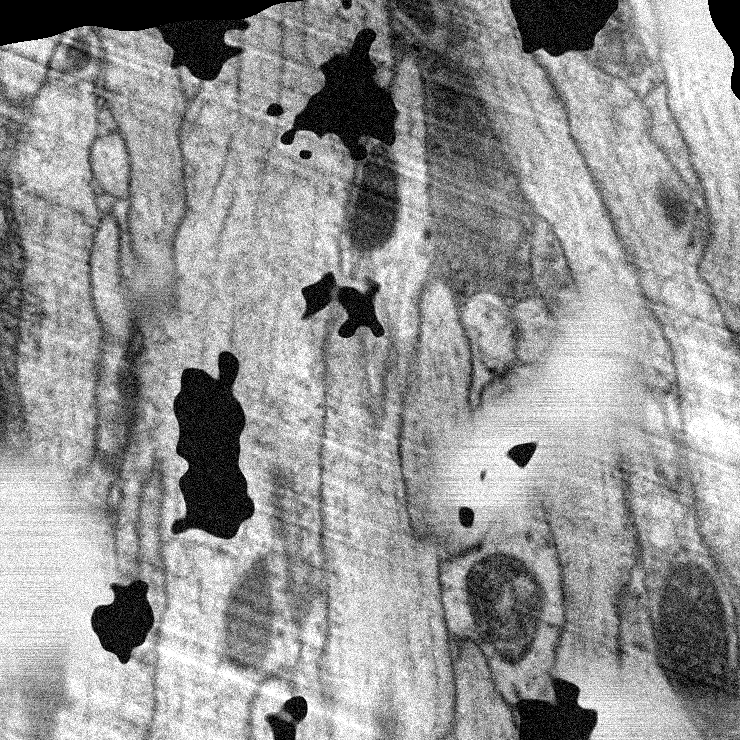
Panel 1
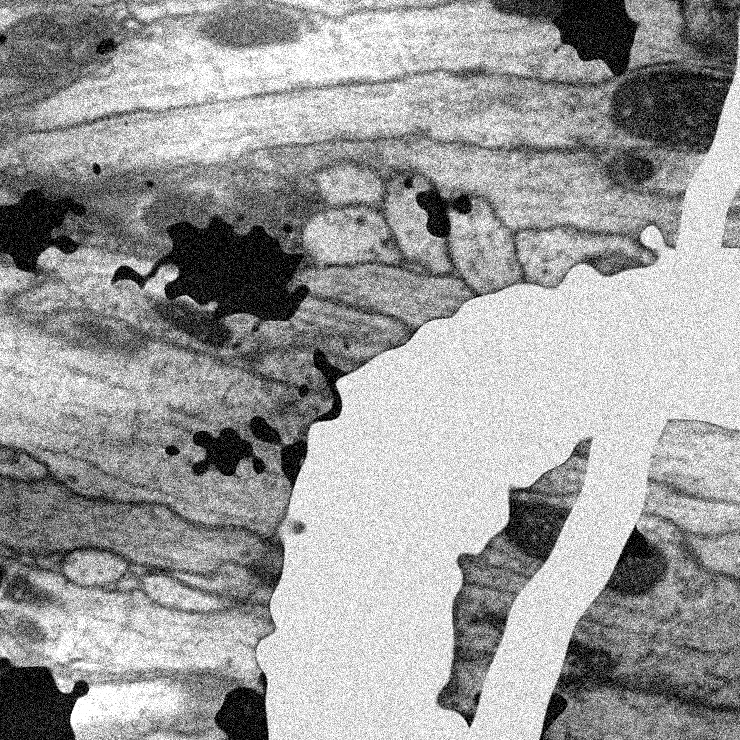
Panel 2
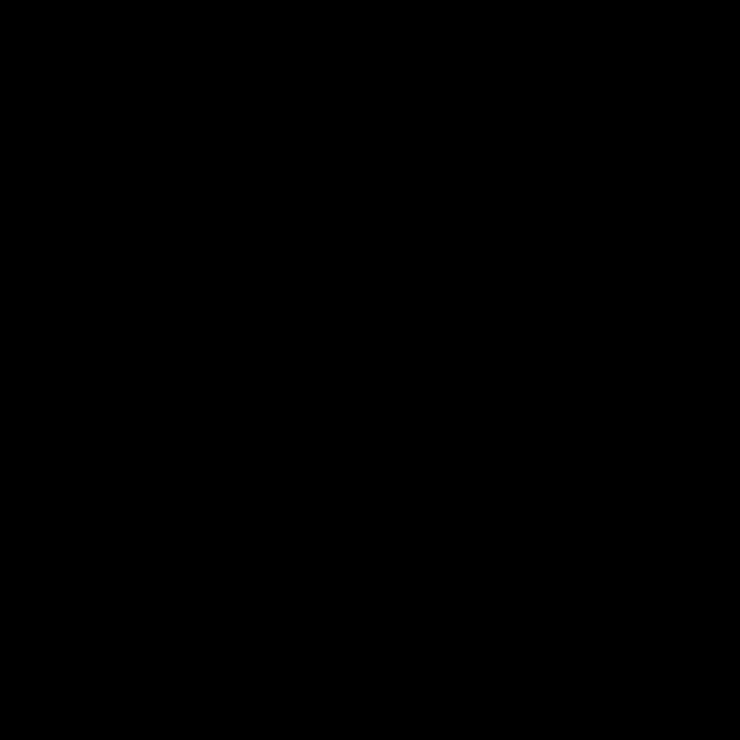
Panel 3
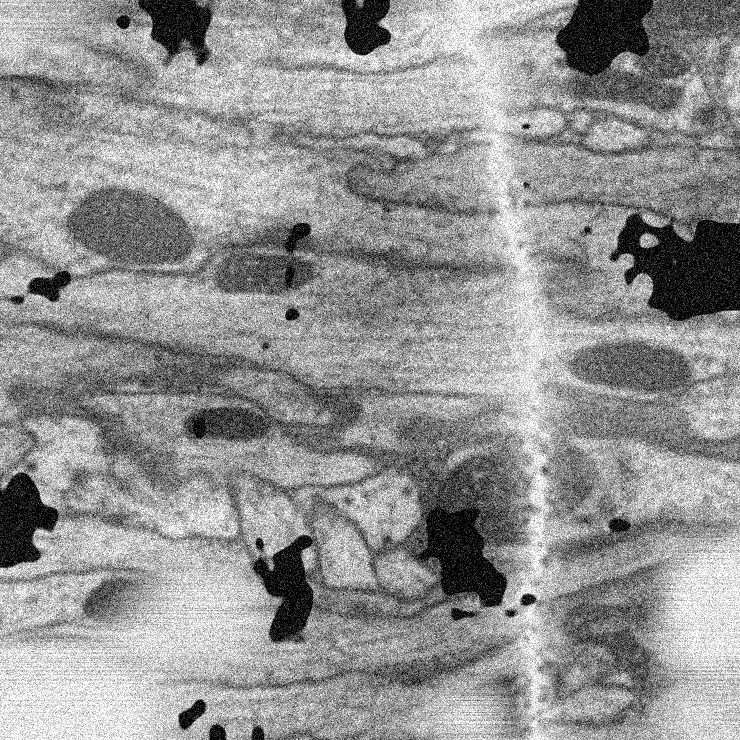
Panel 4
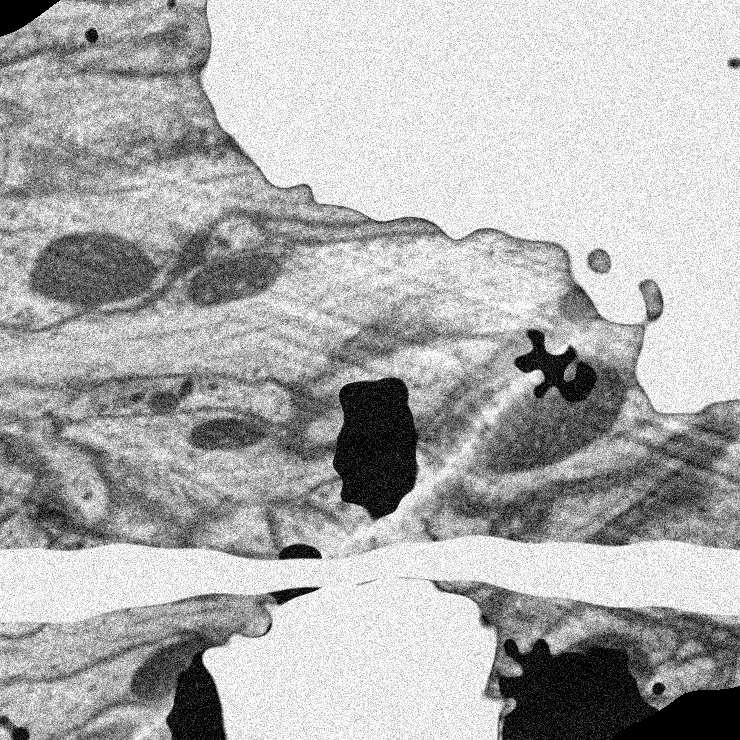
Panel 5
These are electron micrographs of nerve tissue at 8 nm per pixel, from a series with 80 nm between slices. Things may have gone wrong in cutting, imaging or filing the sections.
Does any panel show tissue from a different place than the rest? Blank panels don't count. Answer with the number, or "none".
none

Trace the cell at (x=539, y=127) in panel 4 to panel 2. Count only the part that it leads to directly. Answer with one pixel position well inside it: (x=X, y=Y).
(x=169, y=593)

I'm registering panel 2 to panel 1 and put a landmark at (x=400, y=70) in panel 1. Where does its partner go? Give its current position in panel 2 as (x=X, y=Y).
(x=67, y=262)

